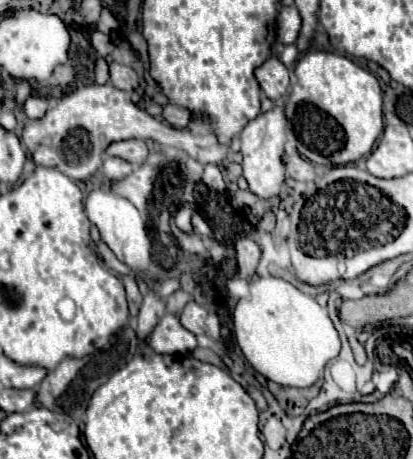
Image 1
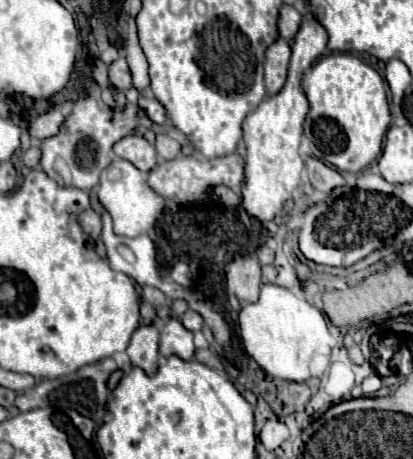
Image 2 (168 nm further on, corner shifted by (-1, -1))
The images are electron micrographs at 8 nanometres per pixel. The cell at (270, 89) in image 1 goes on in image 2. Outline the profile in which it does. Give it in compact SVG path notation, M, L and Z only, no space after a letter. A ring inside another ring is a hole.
M278 39L274 41L268 49L266 49L266 63L264 63L264 79L266 79L266 89L270 95L278 93L284 83L286 83L286 75L288 75L288 63L290 63L290 55L292 49L288 45L286 39Z

